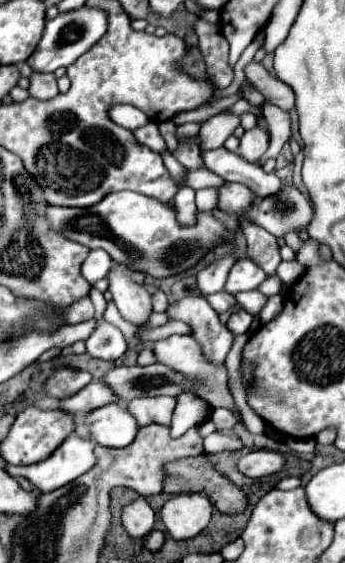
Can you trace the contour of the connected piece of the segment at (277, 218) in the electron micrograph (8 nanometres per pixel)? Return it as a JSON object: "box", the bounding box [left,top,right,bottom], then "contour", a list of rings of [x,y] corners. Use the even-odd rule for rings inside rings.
{"box":[239,185,313,237],"contour":[[[283,185],[275,195],[259,199],[239,217],[257,223],[275,237],[285,237],[285,233],[301,235],[313,219],[313,205],[297,187]]]}

